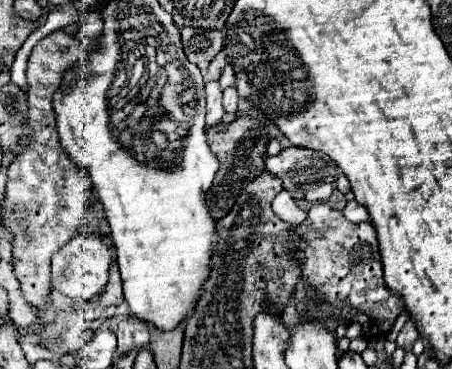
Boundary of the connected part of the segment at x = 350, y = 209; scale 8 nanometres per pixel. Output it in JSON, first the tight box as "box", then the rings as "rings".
{"box":[342,200,368,222],"rings":[[[350,200],[350,202],[346,204],[346,208],[342,210],[342,214],[344,214],[346,220],[350,220],[350,222],[366,222],[366,220],[368,220],[368,210],[366,210],[362,204],[358,204],[356,200]]]}

